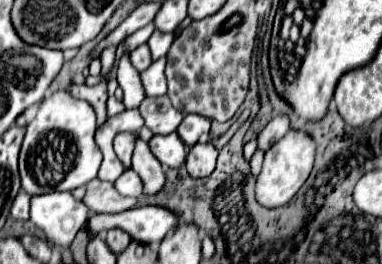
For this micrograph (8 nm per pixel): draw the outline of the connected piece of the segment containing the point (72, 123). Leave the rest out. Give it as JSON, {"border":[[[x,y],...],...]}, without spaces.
{"border":[[[65,90],[53,92],[49,98],[45,98],[39,106],[37,116],[27,124],[27,134],[21,146],[19,154],[19,172],[21,172],[21,186],[25,188],[27,194],[47,194],[47,192],[65,192],[65,190],[75,190],[89,180],[97,178],[97,170],[101,164],[101,152],[95,146],[93,134],[95,134],[97,122],[95,122],[95,112],[93,106],[89,106],[87,100],[73,98]]]}

